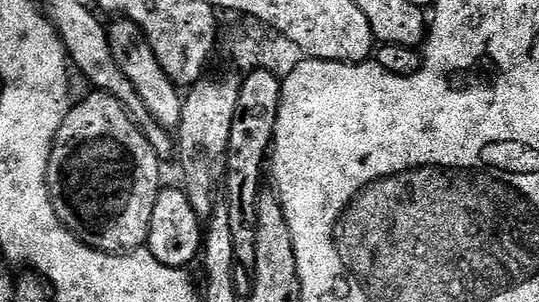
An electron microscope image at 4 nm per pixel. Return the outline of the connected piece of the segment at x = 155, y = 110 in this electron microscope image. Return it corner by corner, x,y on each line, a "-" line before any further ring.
120,16
115,19
113,26
107,27
110,48
114,52
114,60
118,60
118,68
126,72
126,80
134,84
134,92
142,96
142,101
150,110
150,115
154,116
162,128
175,131
182,120
182,108
184,99
181,87
166,76
162,64
158,64
158,56
154,56
154,48
146,40
146,36
129,18

